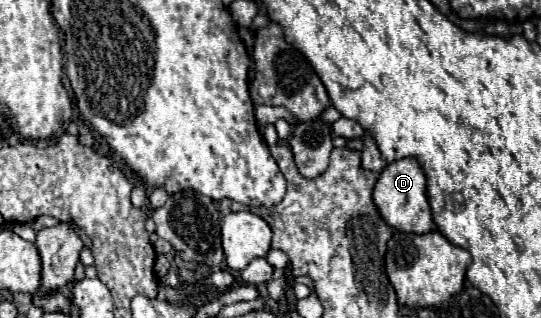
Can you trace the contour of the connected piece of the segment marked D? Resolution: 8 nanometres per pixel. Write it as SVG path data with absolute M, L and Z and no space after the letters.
M402 158L390 162L382 172L374 186L374 204L378 206L382 218L402 232L426 234L436 228L426 196L426 174L416 158Z

